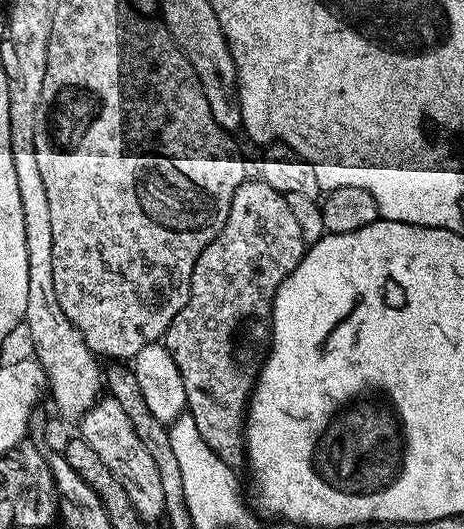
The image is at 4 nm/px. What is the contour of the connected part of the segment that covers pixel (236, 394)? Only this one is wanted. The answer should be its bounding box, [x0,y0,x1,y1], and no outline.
[164,180,307,468]

